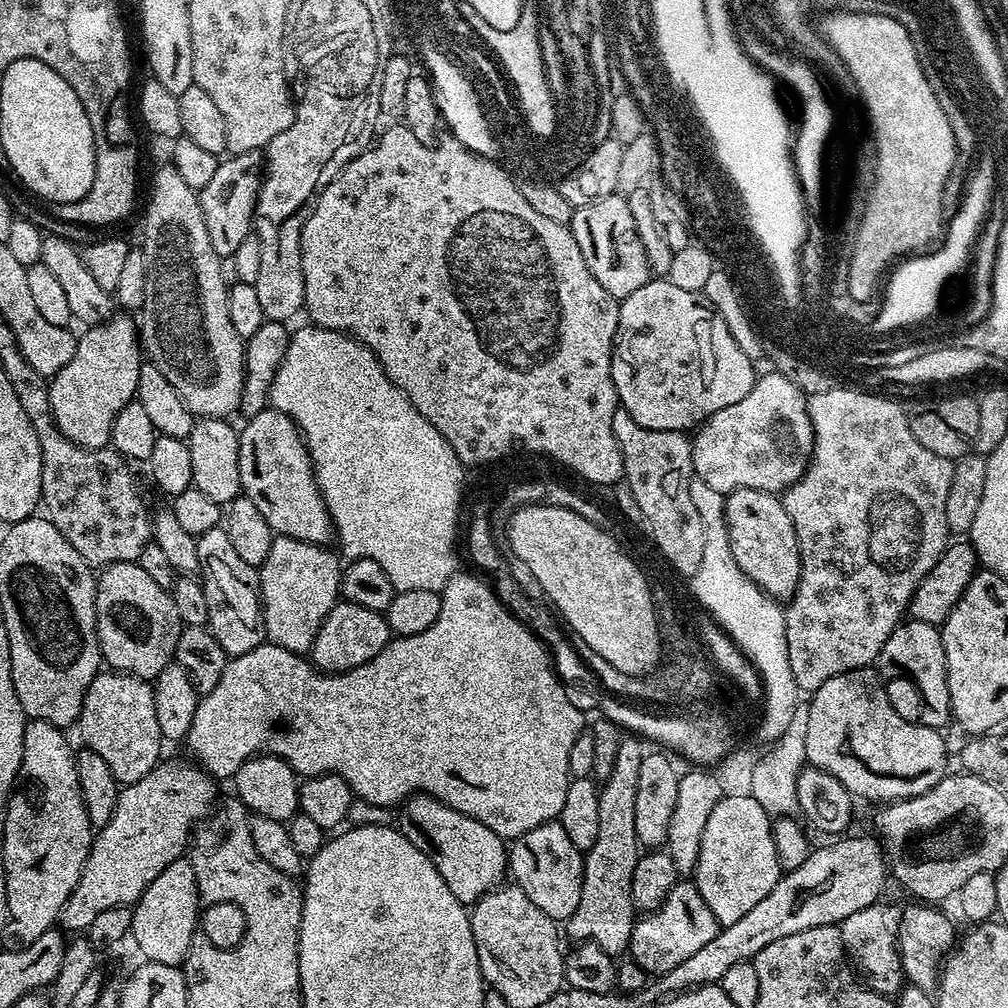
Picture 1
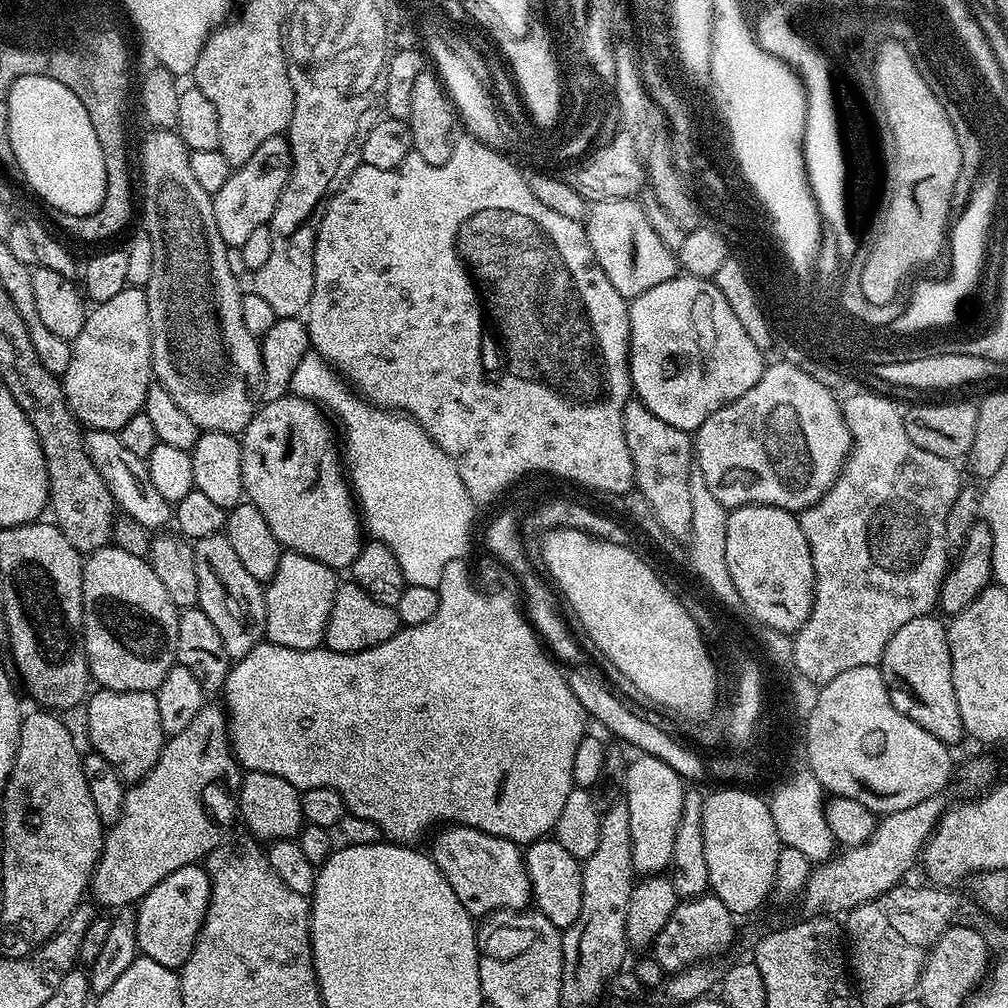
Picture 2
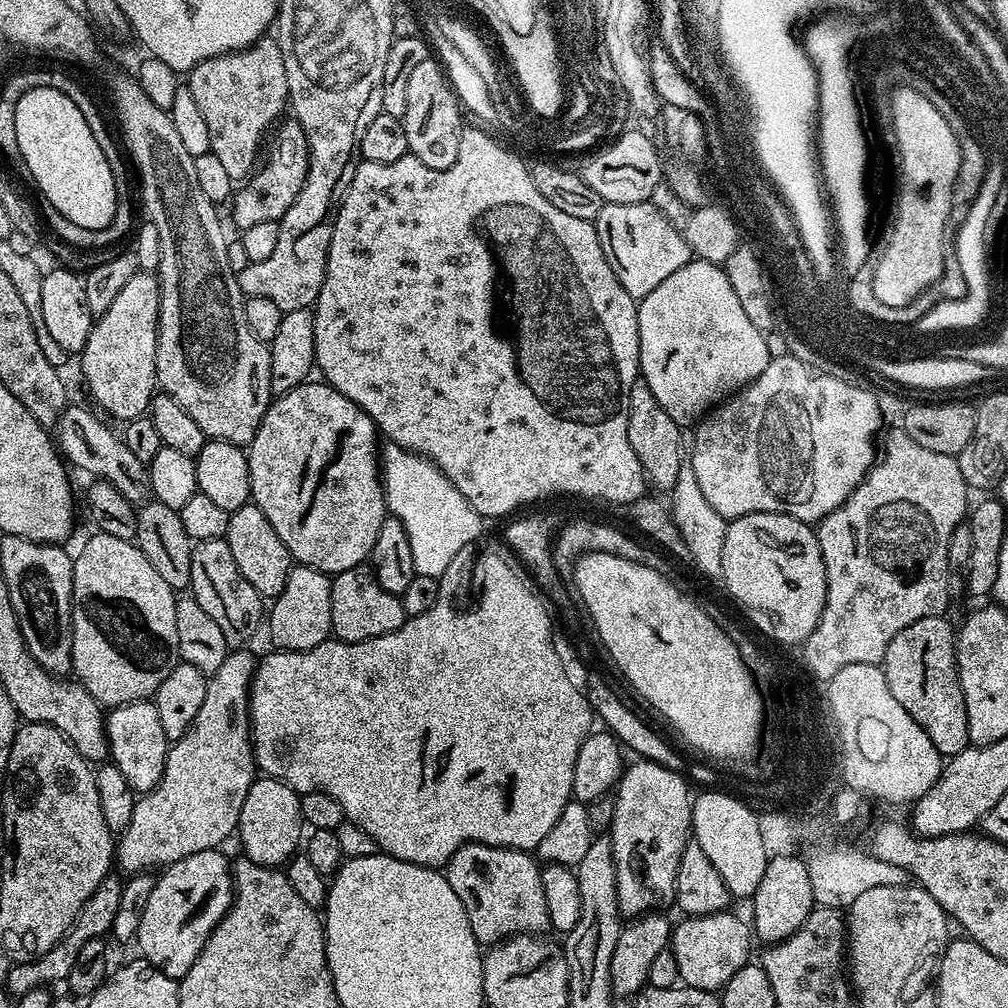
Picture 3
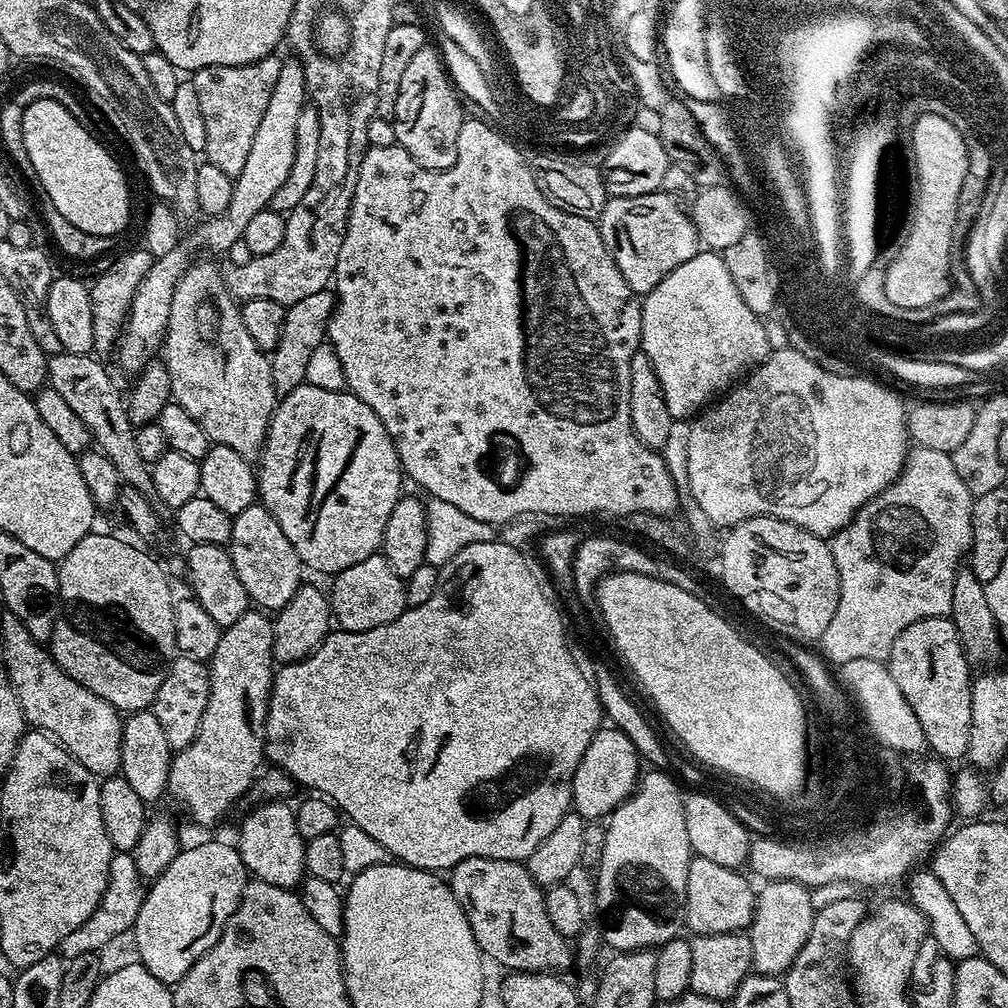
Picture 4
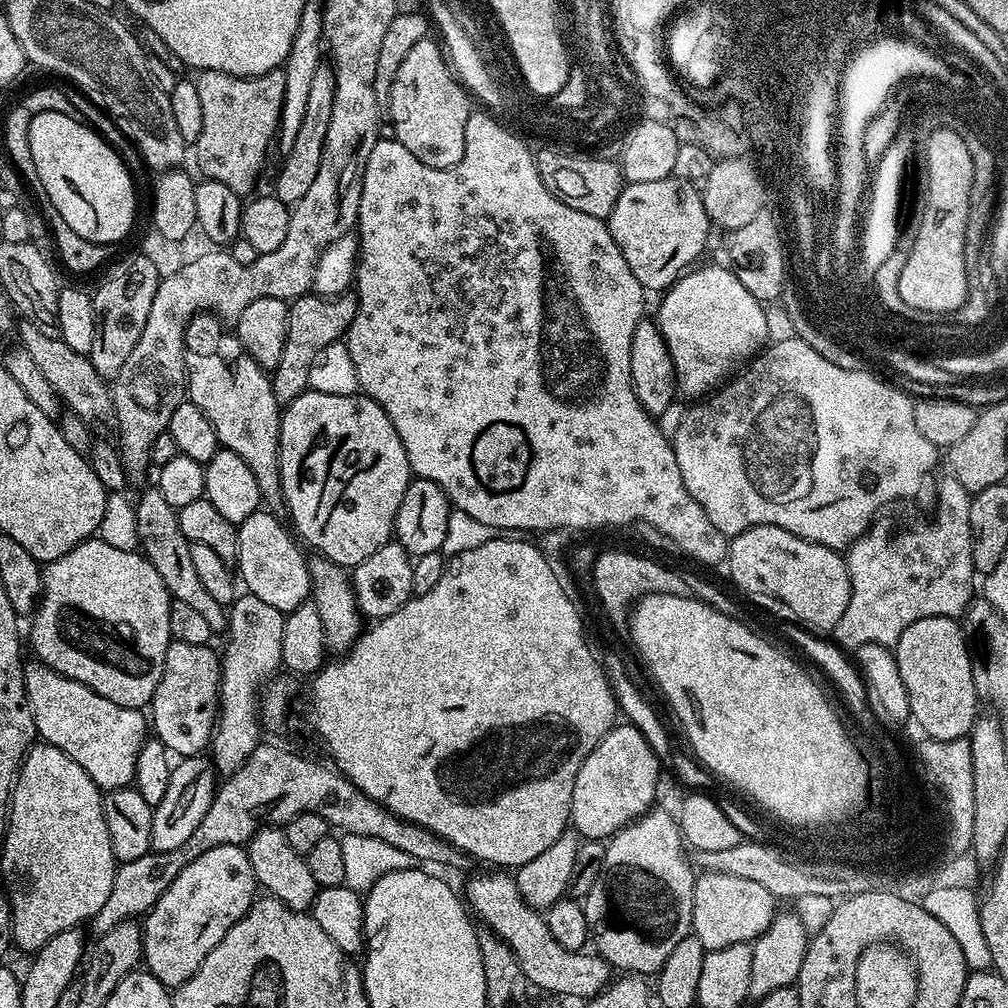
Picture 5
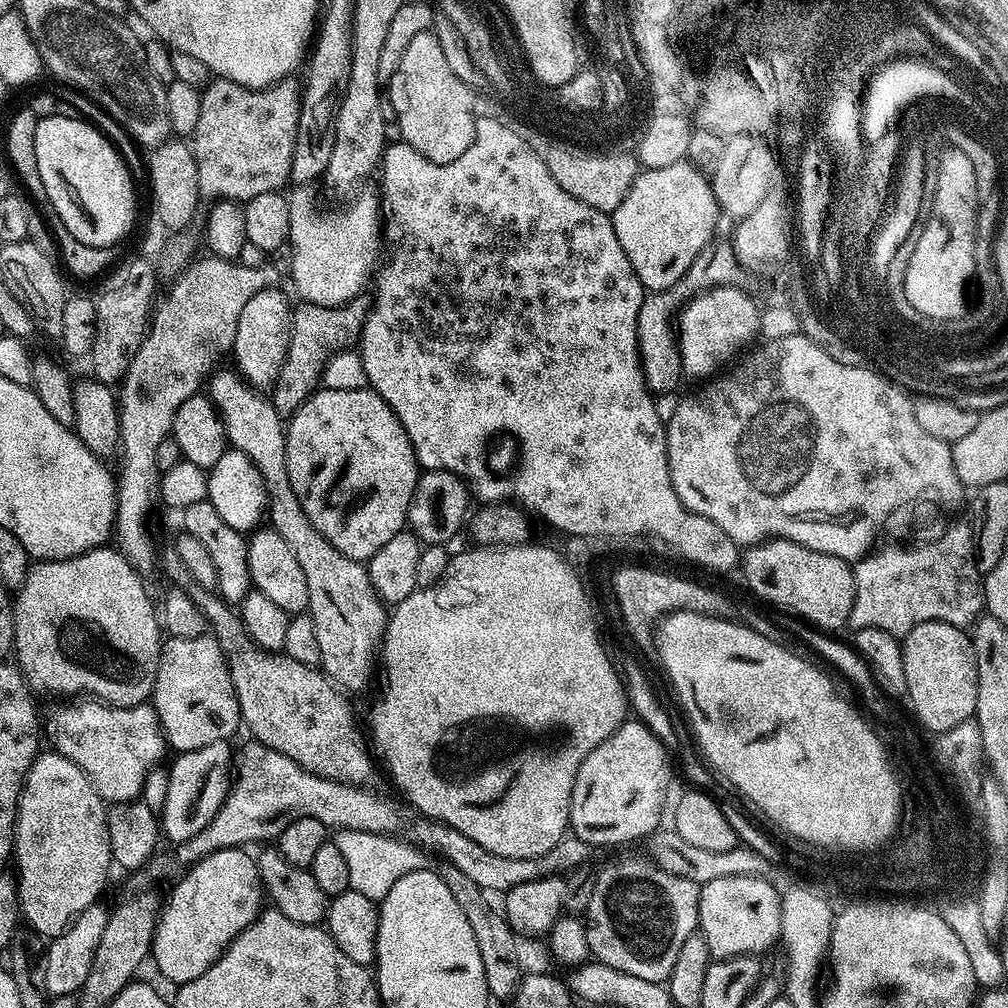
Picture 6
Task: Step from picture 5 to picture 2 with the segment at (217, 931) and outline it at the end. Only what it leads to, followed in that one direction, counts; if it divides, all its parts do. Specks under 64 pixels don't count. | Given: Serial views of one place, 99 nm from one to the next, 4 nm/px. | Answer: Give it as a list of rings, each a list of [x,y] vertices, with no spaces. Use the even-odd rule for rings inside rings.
[[[199,863],[182,866],[182,870],[174,870],[174,874],[162,878],[162,882],[146,893],[138,904],[136,929],[139,951],[154,962],[162,962],[162,966],[167,968],[183,968],[200,938],[211,893],[212,883]]]

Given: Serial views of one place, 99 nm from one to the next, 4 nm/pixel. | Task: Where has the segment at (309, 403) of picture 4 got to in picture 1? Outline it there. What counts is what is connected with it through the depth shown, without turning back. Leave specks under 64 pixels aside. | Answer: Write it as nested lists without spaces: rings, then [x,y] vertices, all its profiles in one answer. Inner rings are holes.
[[[275,410],[259,412],[245,424],[248,425],[239,429],[238,450],[238,470],[243,495],[248,496],[250,502],[254,502],[254,506],[258,506],[262,518],[270,522],[276,536],[289,536],[302,542],[327,545],[334,536],[332,520],[328,517],[324,499],[321,498],[320,488],[316,484],[316,476],[312,473],[312,459],[308,447],[304,444],[304,437],[300,434],[300,427],[285,412]]]

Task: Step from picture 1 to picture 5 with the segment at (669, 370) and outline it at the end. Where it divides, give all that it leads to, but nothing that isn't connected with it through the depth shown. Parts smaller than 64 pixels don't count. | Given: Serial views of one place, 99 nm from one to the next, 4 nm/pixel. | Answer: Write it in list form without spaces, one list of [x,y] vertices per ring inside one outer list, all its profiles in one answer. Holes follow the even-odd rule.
[[[700,267],[685,271],[663,293],[658,315],[658,327],[676,371],[676,391],[681,397],[707,397],[769,343],[765,305],[738,282],[731,267]]]

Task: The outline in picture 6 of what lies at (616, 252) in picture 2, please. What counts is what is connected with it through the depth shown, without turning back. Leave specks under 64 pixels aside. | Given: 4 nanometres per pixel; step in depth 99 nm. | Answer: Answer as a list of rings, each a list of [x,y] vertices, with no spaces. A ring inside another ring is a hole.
[[[691,162],[641,171],[630,186],[626,198],[622,198],[615,212],[611,213],[614,234],[618,234],[618,242],[622,242],[626,258],[630,258],[630,266],[634,266],[645,289],[653,292],[674,286],[684,277],[694,258],[698,258],[698,254],[713,243],[712,231],[716,228],[716,219],[721,219],[721,216],[709,177]]]

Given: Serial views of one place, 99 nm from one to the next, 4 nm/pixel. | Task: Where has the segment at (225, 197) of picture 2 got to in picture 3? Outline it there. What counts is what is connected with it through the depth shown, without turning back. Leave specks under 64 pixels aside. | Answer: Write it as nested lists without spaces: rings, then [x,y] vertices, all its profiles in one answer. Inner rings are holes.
[[[288,118],[288,121],[286,120],[279,125],[281,128],[273,138],[272,145],[269,148],[267,145],[262,163],[246,182],[241,183],[235,189],[234,195],[231,197],[232,220],[237,224],[237,229],[243,230],[261,222],[280,221],[286,214],[286,210],[290,210],[290,206],[294,206],[294,202],[306,182],[308,173],[306,130],[302,130],[302,126],[296,119]]]

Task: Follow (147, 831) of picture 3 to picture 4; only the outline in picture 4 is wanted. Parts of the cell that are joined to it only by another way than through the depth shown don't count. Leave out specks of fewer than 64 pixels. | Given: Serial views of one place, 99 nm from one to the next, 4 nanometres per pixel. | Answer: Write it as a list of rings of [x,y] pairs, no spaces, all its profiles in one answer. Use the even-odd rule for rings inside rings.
[[[249,610],[242,614],[218,638],[218,650],[214,650],[210,661],[212,681],[206,710],[198,726],[196,736],[185,748],[179,749],[172,757],[168,775],[167,795],[173,796],[192,815],[196,824],[216,824],[240,799],[249,795],[262,765],[264,755],[264,727],[268,717],[268,695],[272,692],[274,675],[274,634],[272,620],[263,611]]]

